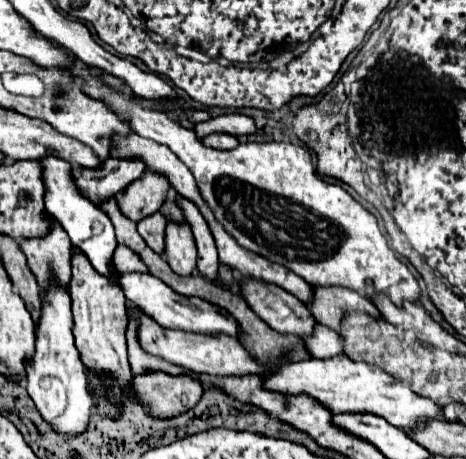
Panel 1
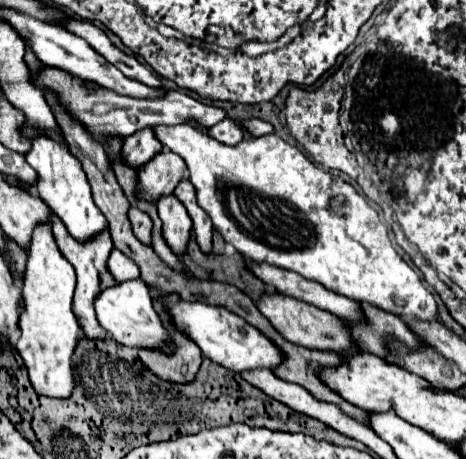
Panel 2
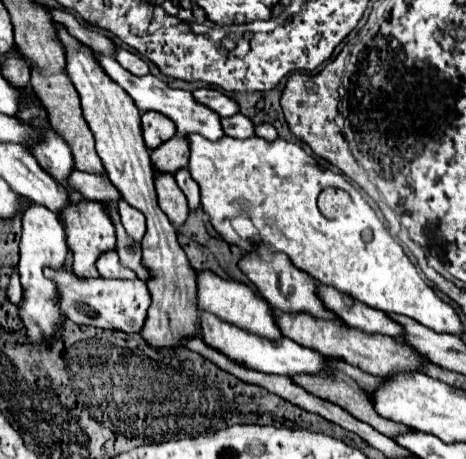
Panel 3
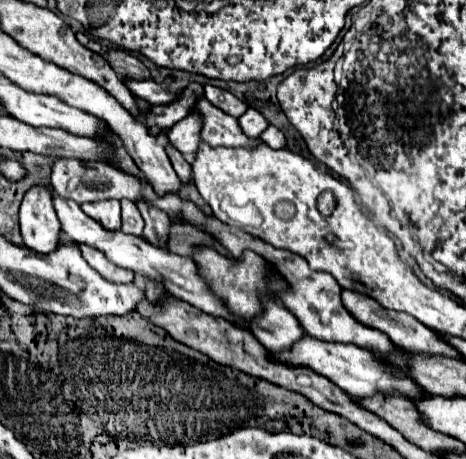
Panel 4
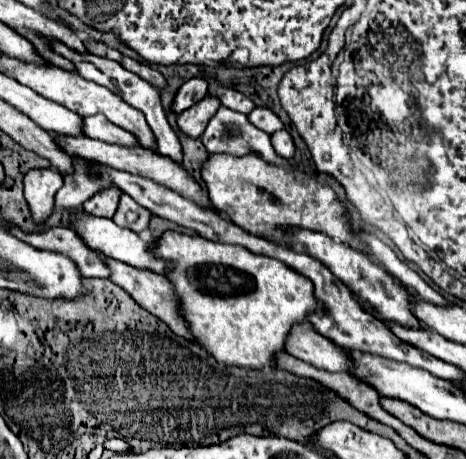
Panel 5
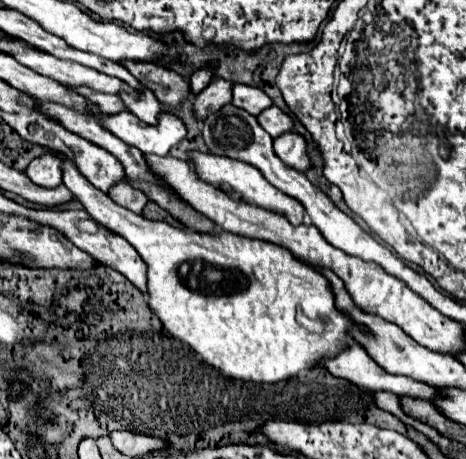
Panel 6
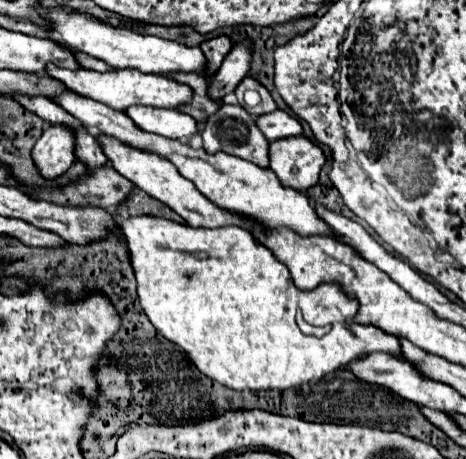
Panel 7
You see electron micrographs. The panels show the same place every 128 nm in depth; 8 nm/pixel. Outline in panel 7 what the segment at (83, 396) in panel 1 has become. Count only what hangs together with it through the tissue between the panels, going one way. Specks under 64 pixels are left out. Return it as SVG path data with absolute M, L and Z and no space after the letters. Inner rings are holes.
M48 126L32 148L32 160L38 174L56 180L74 164L74 132L66 126Z

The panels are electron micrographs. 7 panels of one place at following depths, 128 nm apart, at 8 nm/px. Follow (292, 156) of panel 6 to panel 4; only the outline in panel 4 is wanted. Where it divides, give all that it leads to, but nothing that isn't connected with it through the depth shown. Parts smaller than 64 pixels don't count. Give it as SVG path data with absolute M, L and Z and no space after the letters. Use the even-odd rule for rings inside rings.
M268 126L268 128L260 134L260 140L266 142L270 148L284 148L284 146L286 146L284 134L282 134L276 126Z

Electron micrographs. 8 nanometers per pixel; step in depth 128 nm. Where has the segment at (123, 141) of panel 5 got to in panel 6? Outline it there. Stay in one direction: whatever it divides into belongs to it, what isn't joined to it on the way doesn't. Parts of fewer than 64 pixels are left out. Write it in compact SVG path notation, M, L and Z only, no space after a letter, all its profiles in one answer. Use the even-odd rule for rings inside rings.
M124 110L114 116L104 116L104 128L124 140L124 144L138 148L144 154L166 156L174 144L186 136L186 126L172 114L162 112L158 126L148 126L132 112Z

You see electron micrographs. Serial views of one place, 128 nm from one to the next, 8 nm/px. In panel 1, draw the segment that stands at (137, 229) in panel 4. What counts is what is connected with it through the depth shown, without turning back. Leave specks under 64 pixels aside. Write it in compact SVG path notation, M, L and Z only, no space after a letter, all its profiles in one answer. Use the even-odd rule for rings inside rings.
M156 212L152 216L148 216L146 220L138 222L138 232L144 238L144 242L156 252L162 254L164 252L164 232L166 232L166 218Z

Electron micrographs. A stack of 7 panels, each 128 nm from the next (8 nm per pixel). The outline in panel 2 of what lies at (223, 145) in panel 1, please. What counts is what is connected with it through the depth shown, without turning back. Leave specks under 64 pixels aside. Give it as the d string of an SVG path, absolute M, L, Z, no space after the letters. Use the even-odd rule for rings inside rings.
M224 118L222 122L218 122L216 126L212 126L208 130L208 136L212 136L214 140L218 140L218 142L222 142L226 146L236 146L244 138L244 132L234 120Z

